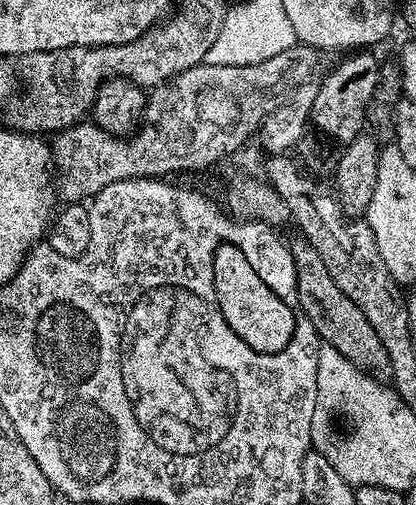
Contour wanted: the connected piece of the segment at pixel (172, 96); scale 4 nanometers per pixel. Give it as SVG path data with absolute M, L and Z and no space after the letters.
M296 44L289 47L285 52L277 52L277 56L272 56L269 60L261 60L261 64L245 64L244 66L222 66L221 64L200 64L173 76L168 82L162 82L160 86L154 87L147 94L147 106L143 110L141 125L130 136L121 134L110 134L105 132L91 120L80 120L73 126L68 126L66 130L60 130L54 135L55 139L50 139L51 160L53 163L54 173L57 175L57 190L61 195L62 201L67 204L79 204L84 200L90 200L101 192L101 188L109 188L117 180L126 178L157 178L162 179L164 176L175 176L178 170L203 170L206 166L223 158L226 154L231 154L234 150L239 150L247 142L247 137L254 135L259 127L263 125L265 116L273 112L289 95L292 90L296 90L302 82L308 81L312 77L311 69L315 66L316 51L312 47L302 44Z

